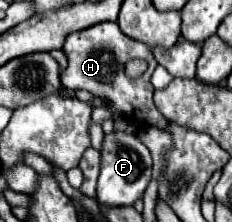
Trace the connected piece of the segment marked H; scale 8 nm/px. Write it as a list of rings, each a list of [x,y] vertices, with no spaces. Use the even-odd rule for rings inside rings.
[[[100,22],[98,26],[90,26],[86,32],[82,30],[78,34],[70,34],[70,38],[66,38],[66,44],[62,50],[68,58],[68,66],[60,72],[60,82],[64,88],[88,90],[94,96],[108,100],[114,106],[114,110],[120,112],[124,118],[134,118],[134,122],[138,122],[142,126],[164,130],[164,126],[168,122],[156,110],[156,106],[152,102],[154,88],[150,84],[150,76],[152,76],[154,68],[158,66],[158,62],[154,62],[154,56],[146,44],[136,42],[130,36],[126,36],[116,22]],[[134,58],[146,60],[146,64],[148,64],[146,72],[138,78],[130,78],[126,74],[126,64]]]

